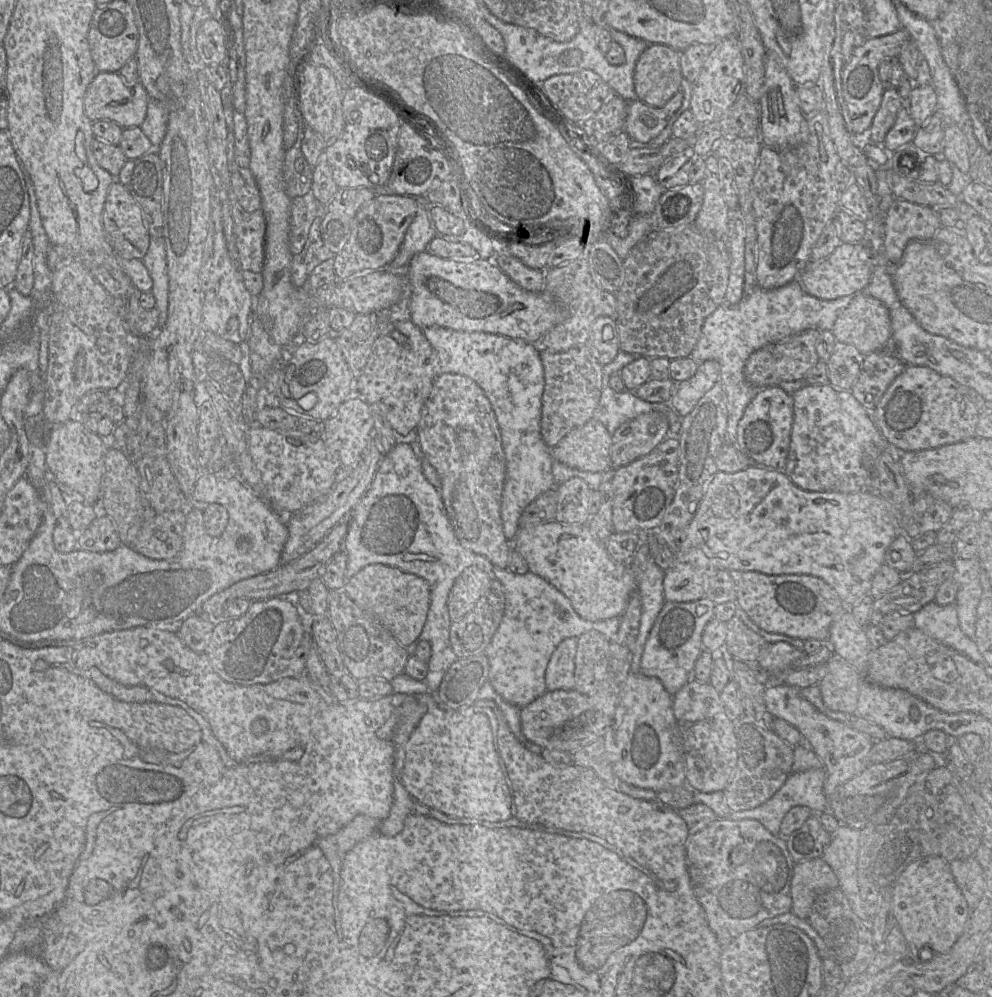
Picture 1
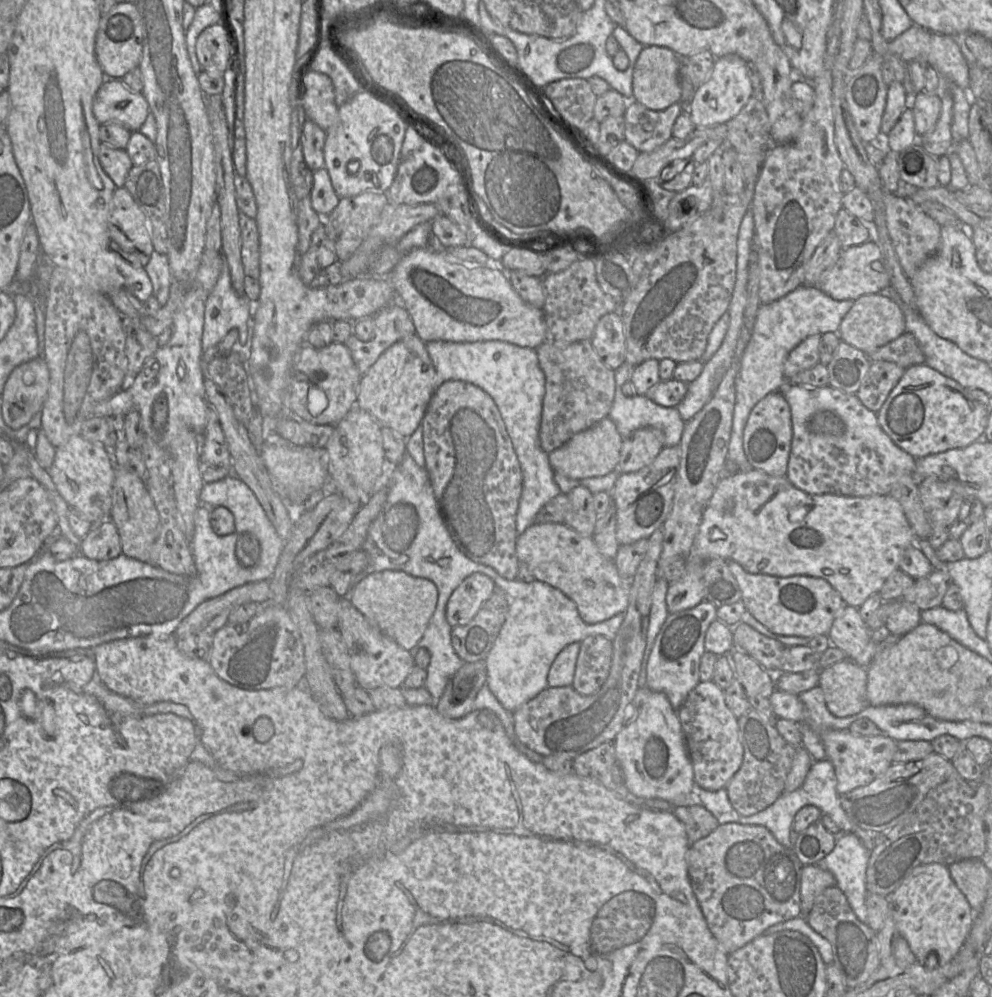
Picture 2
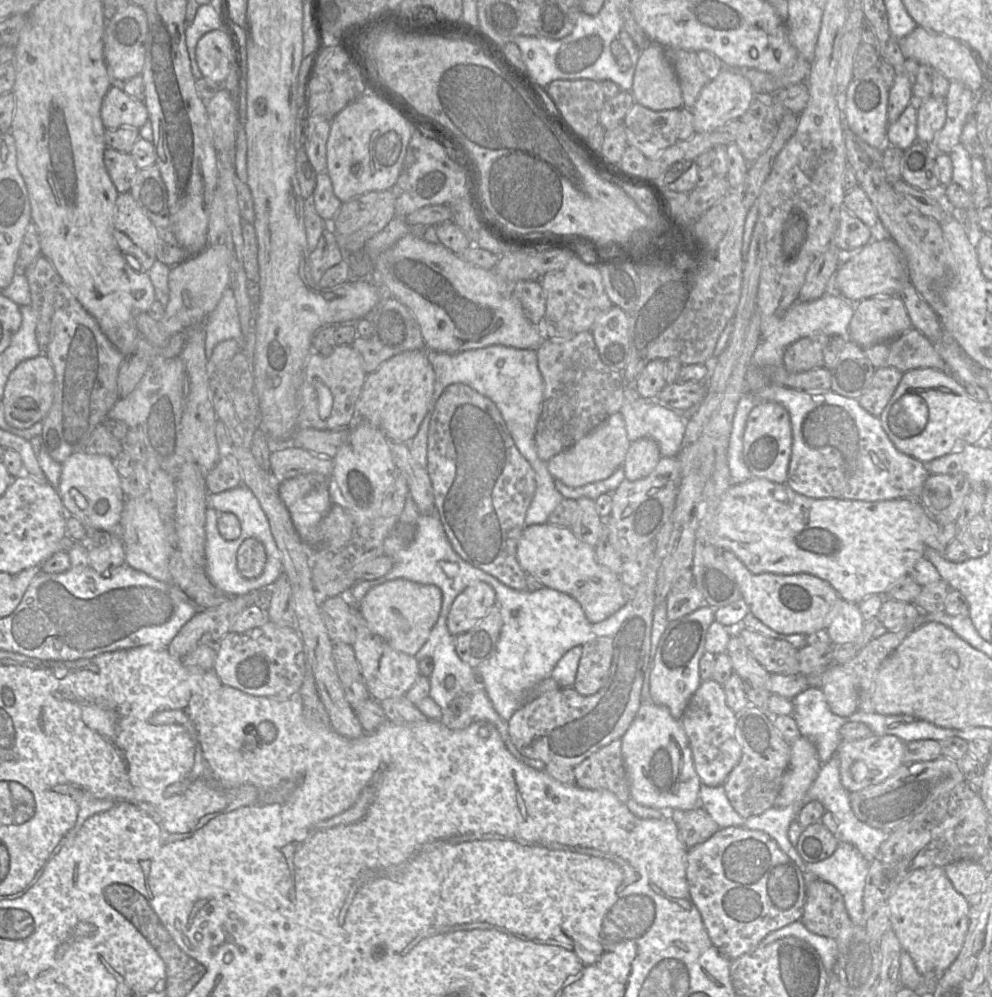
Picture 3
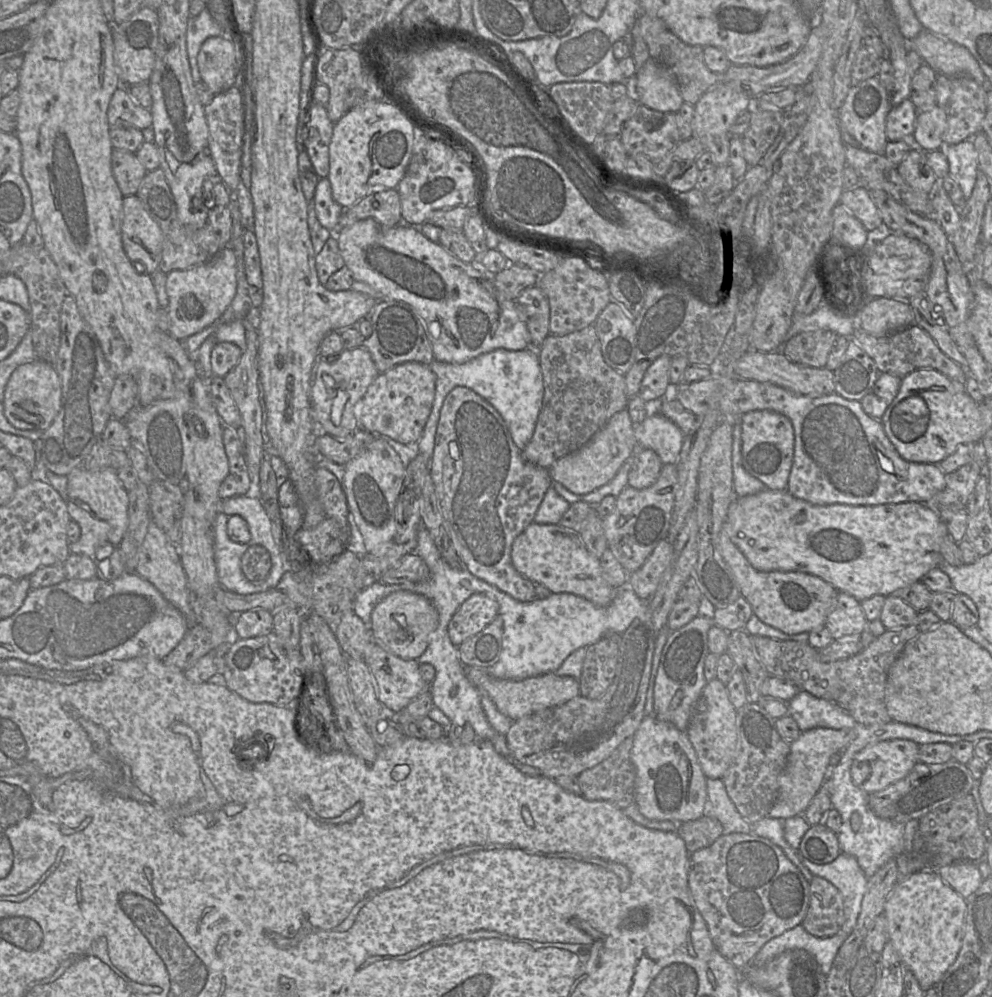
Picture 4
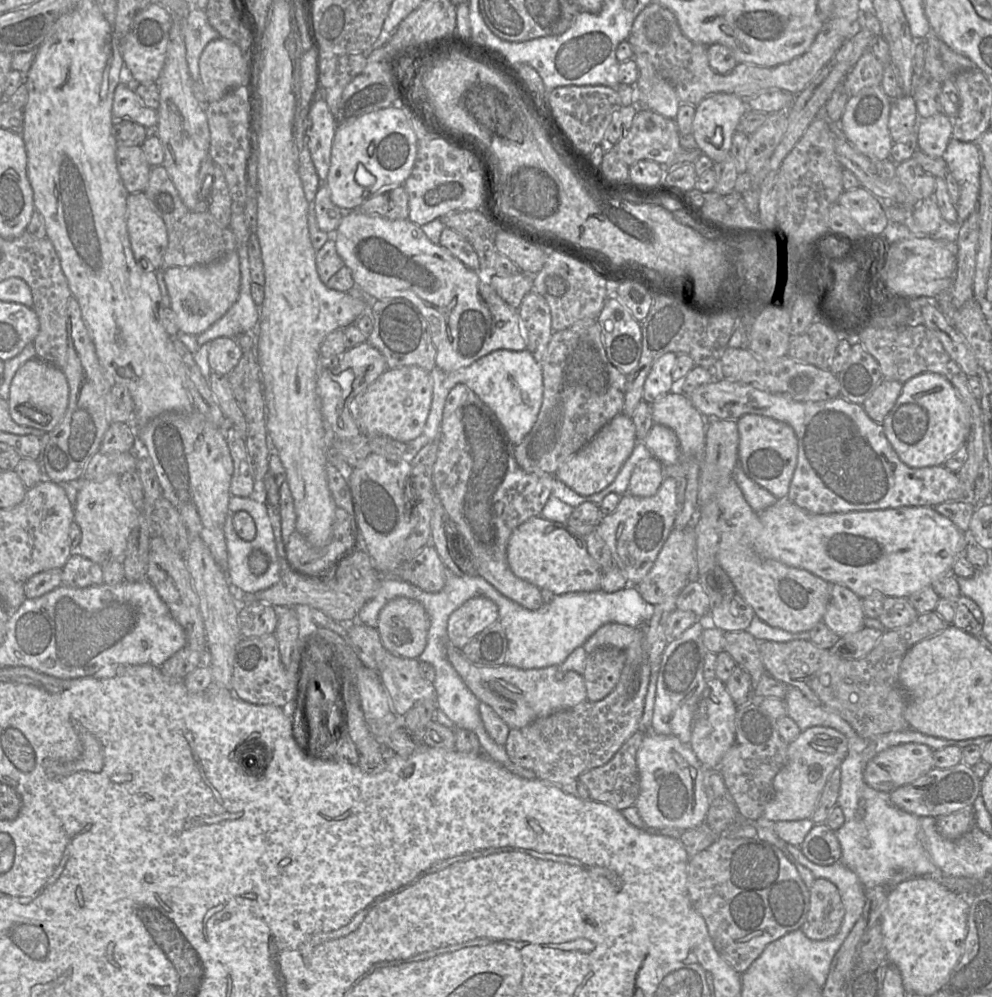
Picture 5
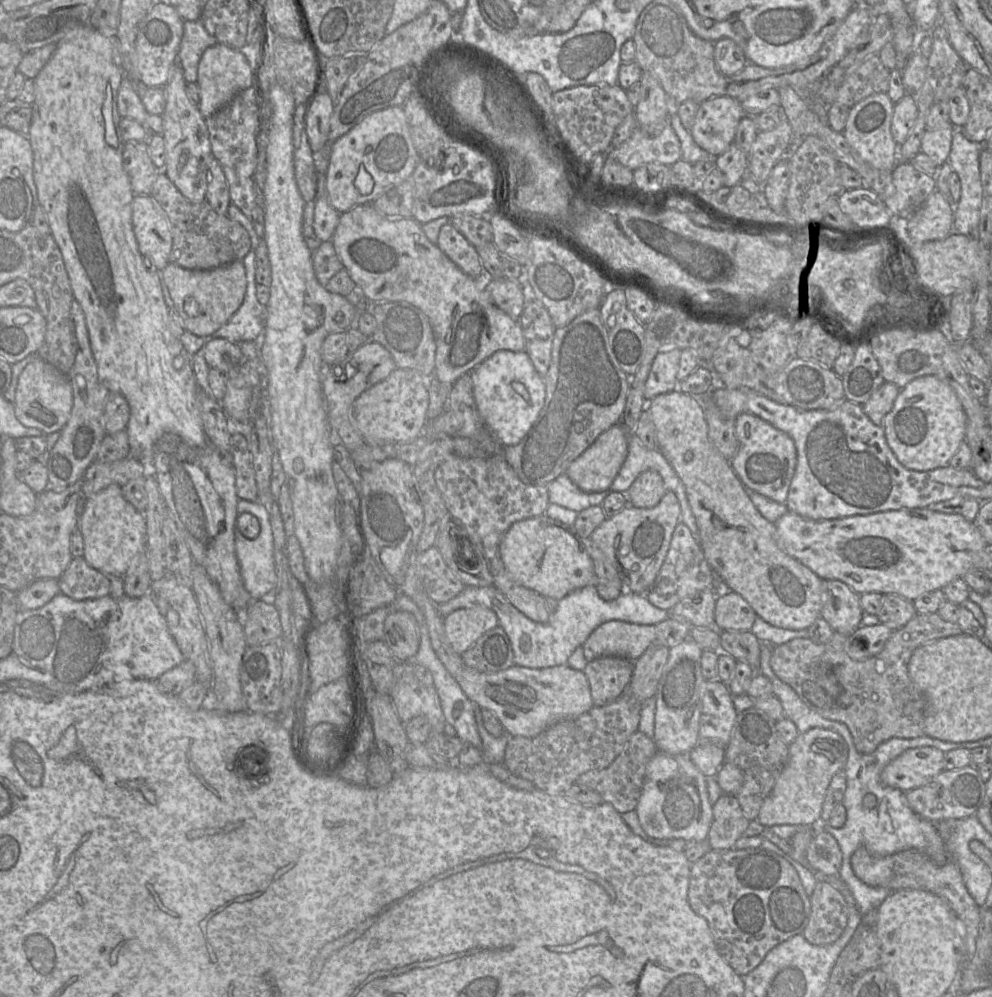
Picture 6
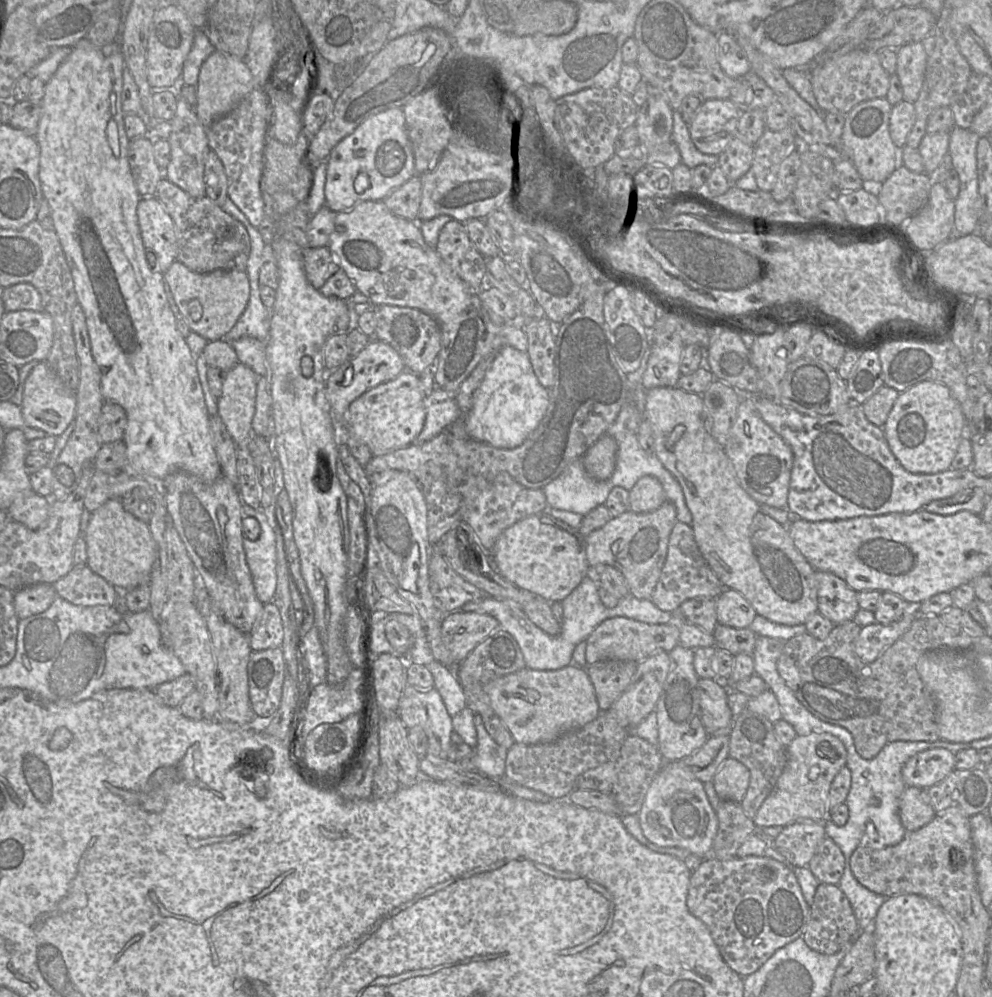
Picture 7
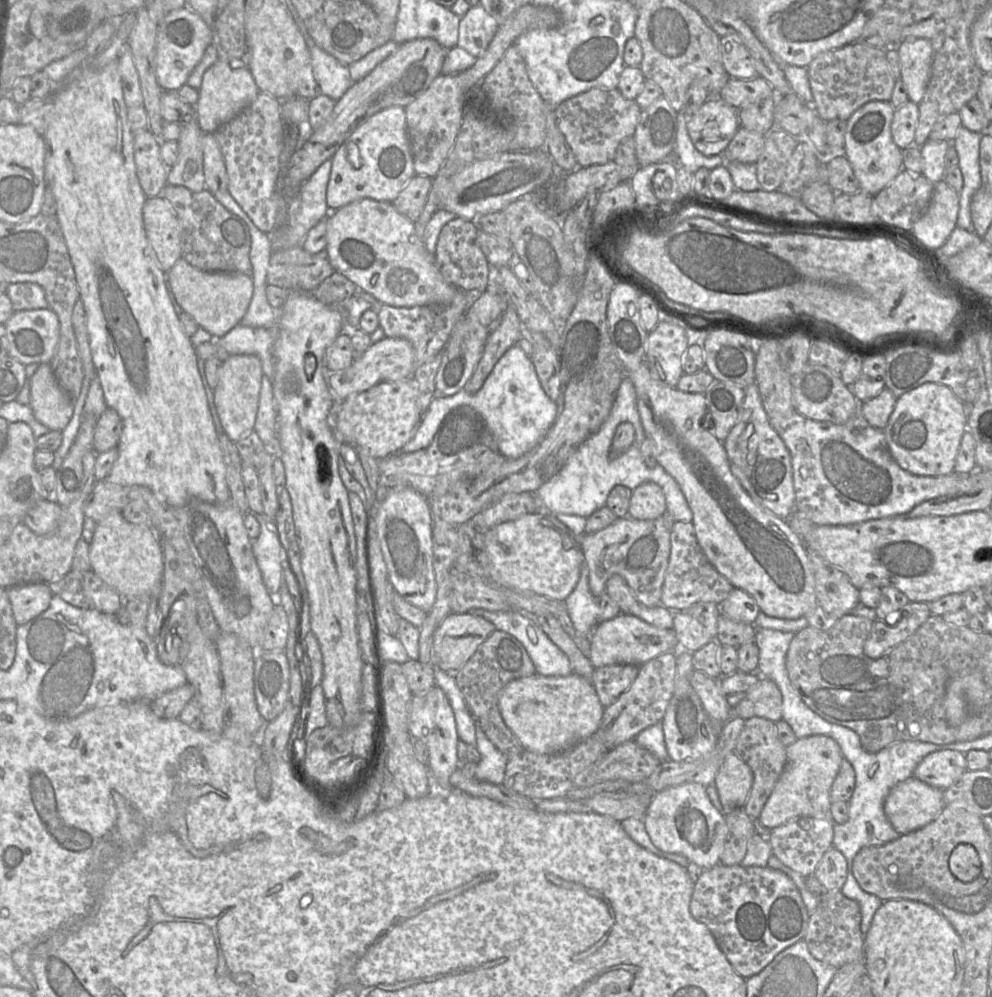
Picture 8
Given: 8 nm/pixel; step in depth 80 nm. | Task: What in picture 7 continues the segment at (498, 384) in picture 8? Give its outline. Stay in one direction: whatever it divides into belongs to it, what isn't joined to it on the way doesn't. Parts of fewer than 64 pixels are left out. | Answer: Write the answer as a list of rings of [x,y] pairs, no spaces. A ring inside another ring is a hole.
[[[503,346],[477,390],[472,408],[465,414],[471,438],[496,448],[513,449],[537,428],[550,403],[550,391],[539,382],[527,351]],[[452,394],[436,397],[428,402],[424,427],[415,442],[422,443],[431,440],[446,426],[462,416],[463,413]]]

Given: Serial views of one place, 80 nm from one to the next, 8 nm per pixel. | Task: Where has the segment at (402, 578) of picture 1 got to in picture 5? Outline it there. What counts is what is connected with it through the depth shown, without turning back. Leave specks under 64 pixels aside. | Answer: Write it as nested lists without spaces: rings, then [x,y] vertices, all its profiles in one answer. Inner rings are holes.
[[[407,597],[390,600],[378,616],[377,631],[387,652],[417,659],[424,651],[430,620],[424,607]]]

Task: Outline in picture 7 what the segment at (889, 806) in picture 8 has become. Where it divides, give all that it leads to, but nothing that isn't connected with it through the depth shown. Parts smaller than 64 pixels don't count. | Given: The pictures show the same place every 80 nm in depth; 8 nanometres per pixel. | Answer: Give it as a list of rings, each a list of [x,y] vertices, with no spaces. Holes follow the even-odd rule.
[[[906,787],[899,803],[899,815],[907,832],[913,832],[929,824],[937,815],[925,790]]]

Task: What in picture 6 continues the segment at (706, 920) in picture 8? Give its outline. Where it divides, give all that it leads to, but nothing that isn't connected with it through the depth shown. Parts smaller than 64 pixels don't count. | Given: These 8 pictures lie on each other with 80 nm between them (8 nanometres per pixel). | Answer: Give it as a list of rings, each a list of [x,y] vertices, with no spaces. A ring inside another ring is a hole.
[[[762,847],[710,849],[691,864],[688,902],[707,920],[719,953],[740,976],[756,968],[775,946],[802,934],[811,911],[794,867]]]

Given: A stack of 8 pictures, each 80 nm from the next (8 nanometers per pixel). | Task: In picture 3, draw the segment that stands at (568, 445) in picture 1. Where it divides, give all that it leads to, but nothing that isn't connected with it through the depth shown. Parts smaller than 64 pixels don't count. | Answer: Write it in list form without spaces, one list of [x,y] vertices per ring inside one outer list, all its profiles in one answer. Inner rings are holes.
[[[617,412],[574,445],[553,456],[547,462],[548,470],[554,479],[571,488],[605,480],[623,466],[630,444],[624,417]]]

